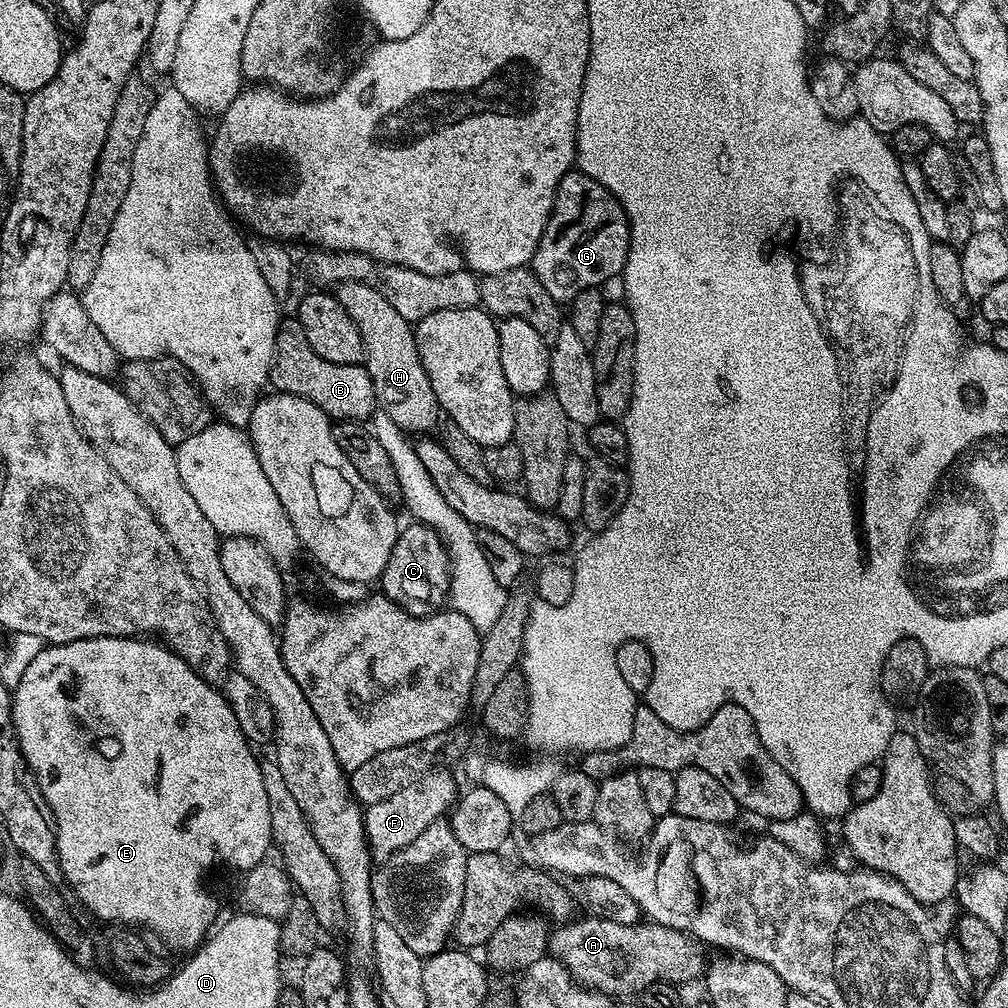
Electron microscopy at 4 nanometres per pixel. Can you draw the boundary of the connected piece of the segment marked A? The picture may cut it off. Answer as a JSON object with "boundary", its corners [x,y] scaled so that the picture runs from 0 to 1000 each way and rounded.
{"boundary":[[[583,907],[580,913],[570,913],[557,916],[547,922],[544,930],[545,945],[561,956],[572,975],[584,981],[591,981],[604,990],[631,990],[641,982],[641,978],[649,978],[649,974],[665,974],[672,978],[680,978],[679,976],[685,975],[686,972],[690,972],[693,968],[695,971],[699,967],[699,941],[684,926],[646,915],[617,919],[615,915],[597,913],[590,907]]]}

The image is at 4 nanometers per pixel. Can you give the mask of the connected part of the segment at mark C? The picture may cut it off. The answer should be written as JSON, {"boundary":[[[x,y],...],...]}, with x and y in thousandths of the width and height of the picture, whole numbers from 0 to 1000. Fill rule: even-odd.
{"boundary":[[[405,518],[396,525],[387,558],[383,558],[375,582],[403,609],[428,611],[441,598],[444,583],[448,580],[448,564],[444,558],[444,546],[430,524],[416,518]]]}

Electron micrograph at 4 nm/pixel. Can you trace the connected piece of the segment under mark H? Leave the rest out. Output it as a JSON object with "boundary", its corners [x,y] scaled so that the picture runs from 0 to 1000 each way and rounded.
{"boundary":[[[348,278],[336,283],[331,293],[357,328],[361,340],[359,360],[367,371],[376,408],[387,411],[387,415],[391,415],[393,422],[402,431],[424,430],[421,429],[424,425],[438,420],[438,410],[431,391],[431,383],[427,383],[427,375],[423,375],[423,367],[417,358],[410,322],[399,315],[399,312],[395,312],[395,308],[391,308],[383,296],[379,296],[372,281],[365,281],[361,278]]]}

